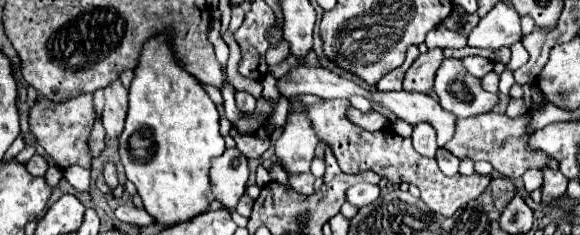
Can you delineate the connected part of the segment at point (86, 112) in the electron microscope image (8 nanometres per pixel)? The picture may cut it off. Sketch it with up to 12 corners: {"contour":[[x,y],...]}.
{"contour":[[93,94],[39,100],[29,126],[63,168],[91,166]]}

